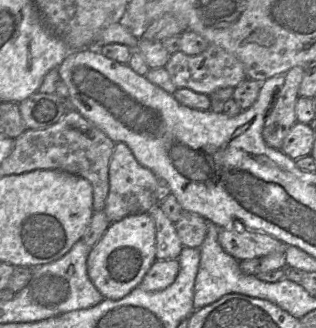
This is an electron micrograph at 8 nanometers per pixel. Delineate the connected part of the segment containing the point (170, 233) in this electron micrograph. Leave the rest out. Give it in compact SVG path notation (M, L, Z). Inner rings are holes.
M156 205L149 213L156 228L156 259L178 259L183 245L178 237L174 224Z

